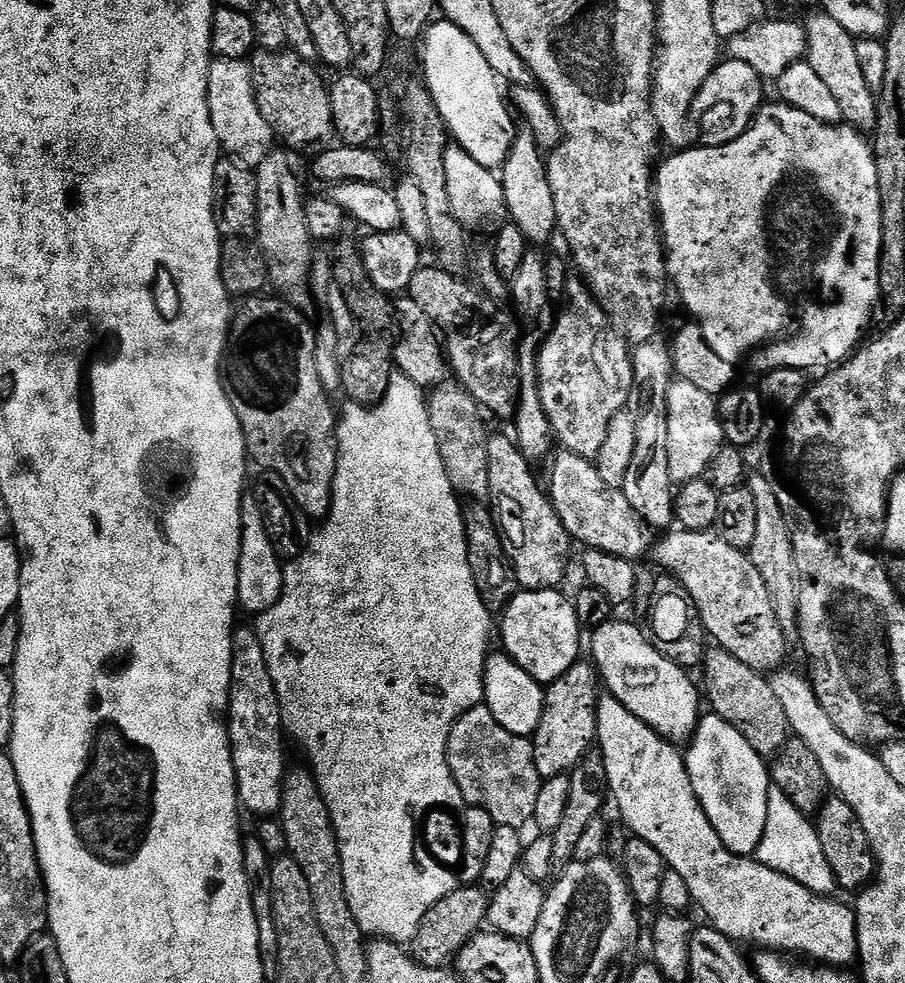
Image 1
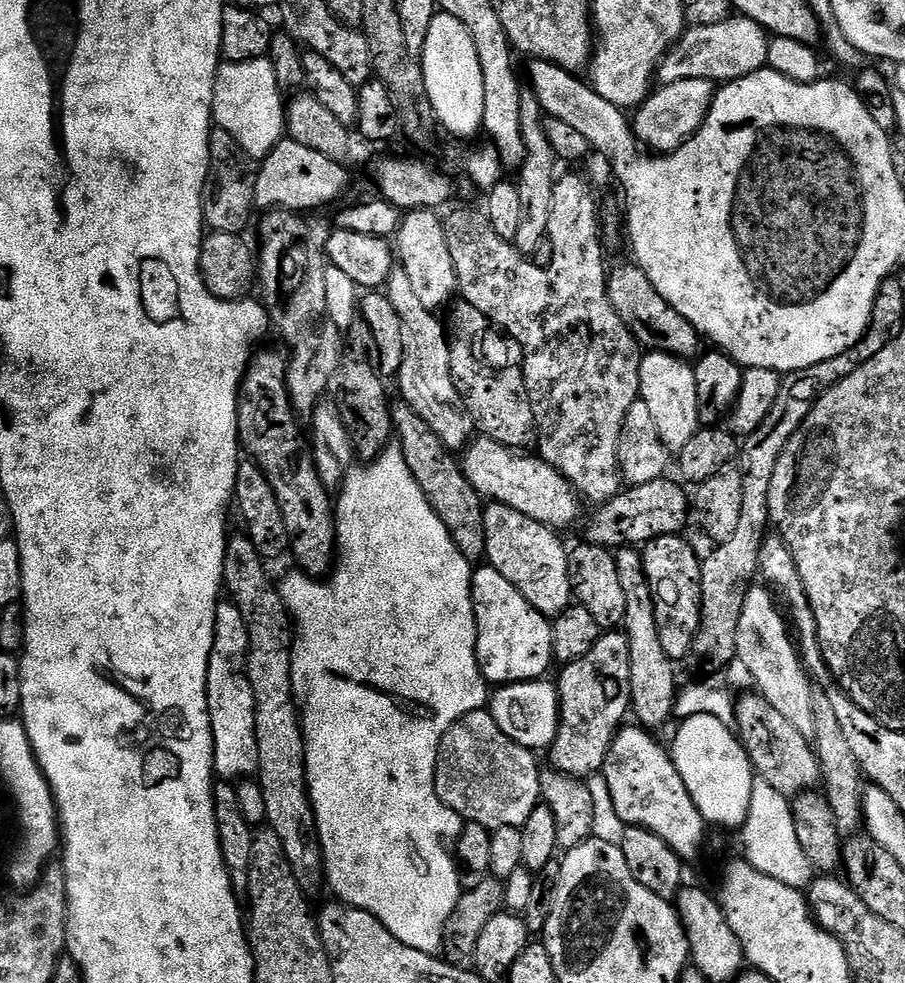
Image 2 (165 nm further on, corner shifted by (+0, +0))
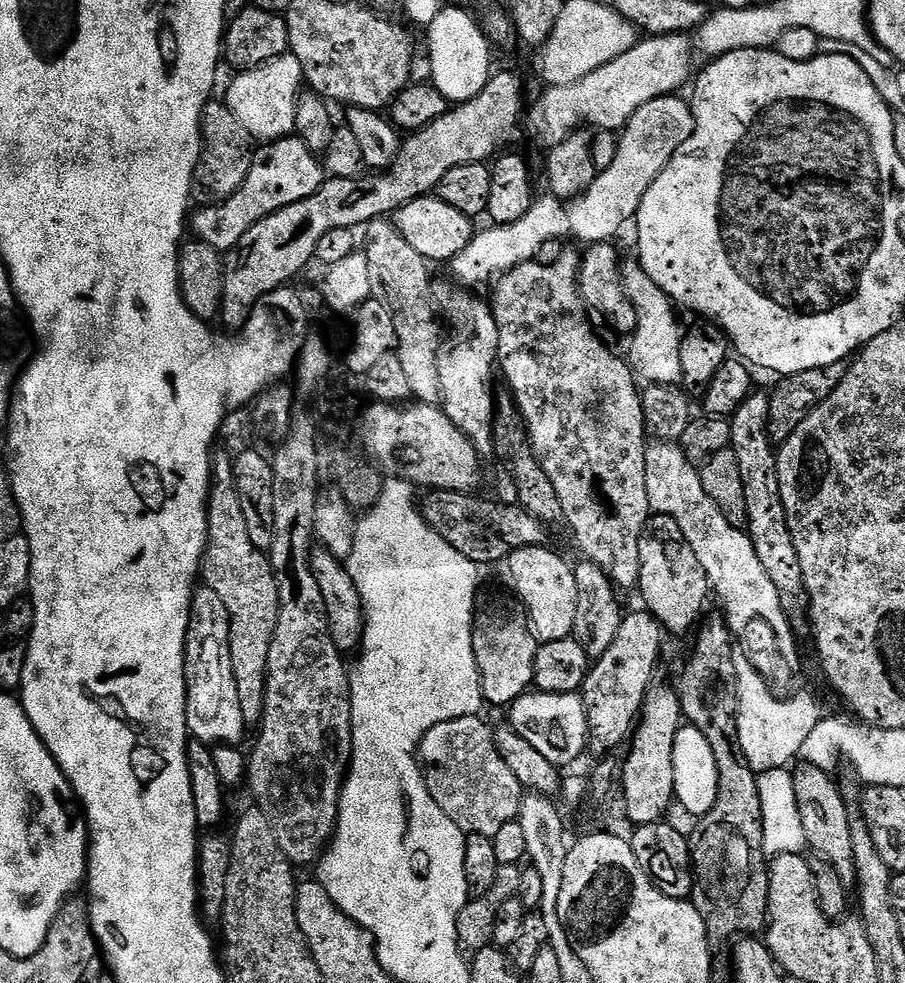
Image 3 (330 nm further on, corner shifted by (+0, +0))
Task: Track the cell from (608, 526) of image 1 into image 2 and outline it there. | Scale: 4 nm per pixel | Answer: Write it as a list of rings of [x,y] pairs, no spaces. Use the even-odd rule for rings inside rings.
[[[480,436],[463,449],[462,467],[474,490],[478,490],[485,501],[510,506],[518,510],[518,514],[526,514],[526,518],[534,518],[534,522],[553,530],[570,527],[580,516],[581,497],[557,468],[541,460],[539,455],[528,454],[502,446],[488,436]]]

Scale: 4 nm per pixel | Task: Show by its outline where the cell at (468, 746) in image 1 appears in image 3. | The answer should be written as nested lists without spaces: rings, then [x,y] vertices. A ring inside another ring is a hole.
[[[479,715],[467,716],[434,726],[422,738],[418,759],[424,770],[424,781],[430,790],[430,798],[442,806],[442,814],[446,814],[446,818],[450,818],[450,822],[454,822],[454,826],[458,826],[465,834],[473,832],[492,837],[498,834],[498,830],[502,830],[502,826],[506,826],[506,822],[519,817],[526,789],[503,761],[493,729],[488,729],[480,719]]]

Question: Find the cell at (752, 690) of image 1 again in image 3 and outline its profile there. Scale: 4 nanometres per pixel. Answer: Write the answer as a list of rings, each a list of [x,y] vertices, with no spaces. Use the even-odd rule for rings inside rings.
[[[801,763],[800,769],[792,772],[794,798],[798,802],[798,814],[802,814],[802,830],[806,830],[808,848],[816,851],[815,855],[826,861],[842,878],[846,886],[856,883],[856,862],[854,858],[854,841],[850,838],[850,805],[844,801],[841,785],[832,781],[827,772],[818,770],[818,766]]]

